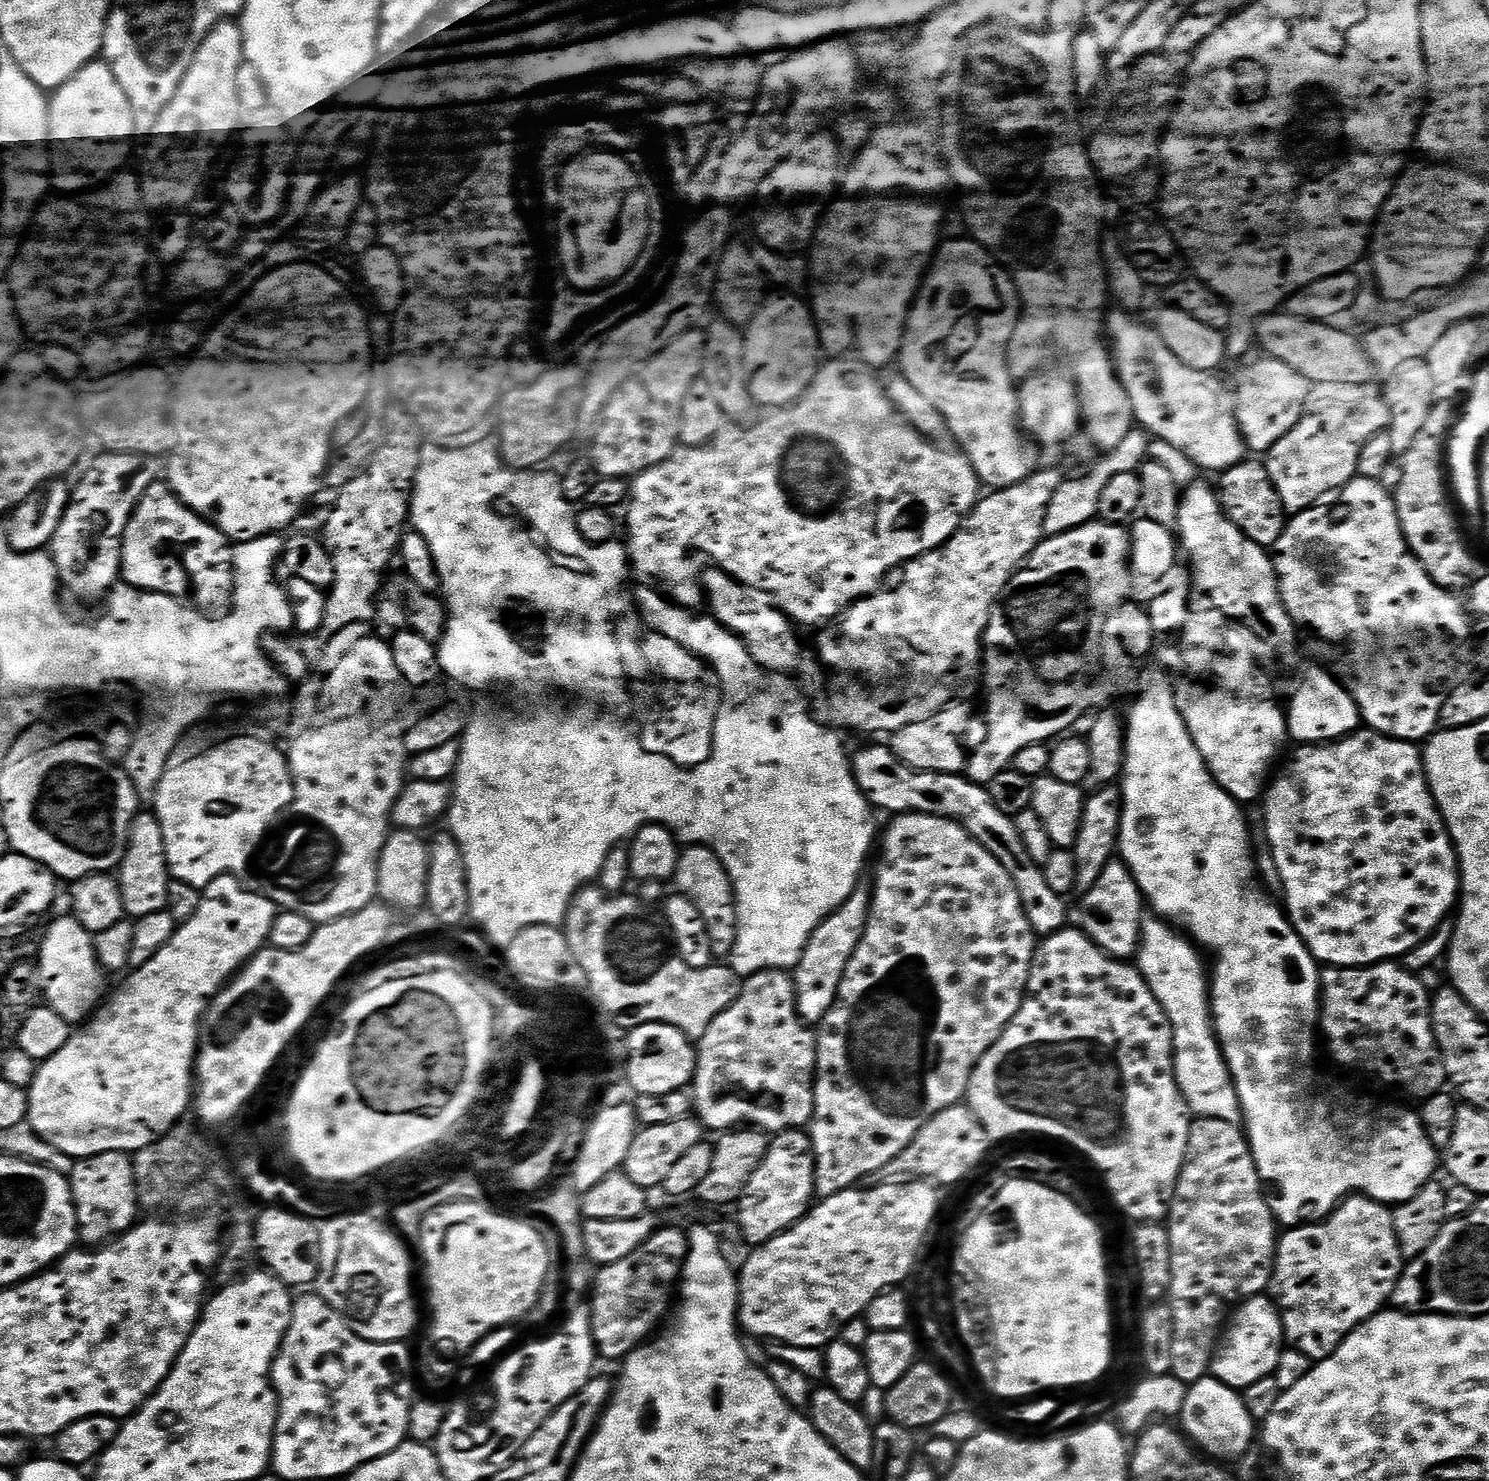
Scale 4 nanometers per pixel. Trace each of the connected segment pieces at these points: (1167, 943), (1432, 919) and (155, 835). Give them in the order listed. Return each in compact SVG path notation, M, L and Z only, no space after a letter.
M1164 918L1156 919L1145 919L1140 925L1138 967L1154 998L1162 1002L1166 1018L1170 1018L1177 1077L1184 1078L1187 1072L1192 1071L1201 1072L1204 1076L1225 1075L1224 1051L1220 1048L1216 1030L1212 1026L1210 972L1205 957L1183 931L1177 930Z
M1372 726L1364 727L1368 728L1362 729L1361 732L1352 732L1341 740L1332 740L1329 744L1304 744L1301 748L1294 749L1289 754L1288 761L1284 765L1279 765L1280 773L1277 776L1275 773L1271 777L1263 793L1264 824L1268 827L1268 840L1272 843L1276 864L1280 867L1280 880L1284 883L1282 904L1288 913L1288 919L1296 925L1297 934L1312 952L1315 960L1321 965L1337 968L1371 964L1377 958L1396 954L1392 952L1406 951L1407 936L1412 936L1415 932L1431 933L1448 916L1447 912L1453 911L1460 896L1460 862L1456 855L1456 846L1452 843L1448 824L1436 804L1432 787L1428 784L1421 745L1411 744L1400 736L1387 736L1384 732L1375 732L1372 729L1375 727Z
M140 810L133 818L128 842L118 860L118 879L124 910L129 917L139 918L167 909L170 869L166 858L166 842L162 842L162 826L155 811Z

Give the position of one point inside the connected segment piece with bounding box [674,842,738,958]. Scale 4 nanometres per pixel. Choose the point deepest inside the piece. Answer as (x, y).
(700, 876)

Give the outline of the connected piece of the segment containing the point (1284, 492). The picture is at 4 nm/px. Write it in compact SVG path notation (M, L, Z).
M1355 384L1341 388L1320 388L1308 402L1308 409L1298 418L1294 430L1290 434L1282 434L1278 442L1266 453L1266 463L1270 480L1274 482L1274 490L1278 490L1278 498L1282 498L1285 513L1305 512L1315 504L1321 503L1331 494L1339 493L1352 480L1357 479L1362 450L1374 434L1386 432L1390 426L1391 408L1388 397L1383 391L1371 392L1371 387Z

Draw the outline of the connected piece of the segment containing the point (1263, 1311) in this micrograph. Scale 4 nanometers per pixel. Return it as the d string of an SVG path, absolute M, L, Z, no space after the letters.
M1264 1294L1251 1296L1231 1313L1230 1319L1223 1329L1216 1354L1212 1358L1210 1374L1218 1382L1237 1390L1242 1390L1246 1386L1254 1386L1254 1382L1259 1382L1260 1379L1275 1373L1278 1358L1283 1354L1285 1347L1284 1327L1280 1321L1280 1310L1276 1306L1276 1301Z

